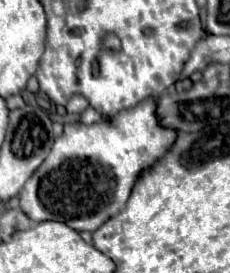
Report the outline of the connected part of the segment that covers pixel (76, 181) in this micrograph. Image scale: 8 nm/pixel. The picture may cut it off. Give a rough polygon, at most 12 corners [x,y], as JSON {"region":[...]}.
{"region":[[154,100],[64,124],[20,192],[36,222],[94,232],[176,140]]}

